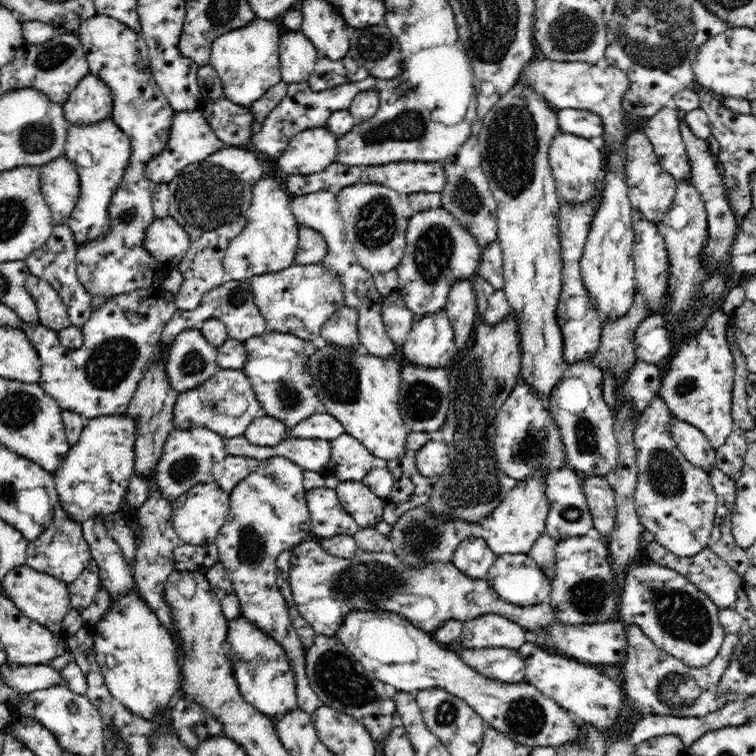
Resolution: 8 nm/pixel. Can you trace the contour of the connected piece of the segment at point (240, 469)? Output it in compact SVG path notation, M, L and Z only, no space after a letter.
M226 455L212 467L214 482L229 494L241 480L256 470L258 463L259 460L254 458Z

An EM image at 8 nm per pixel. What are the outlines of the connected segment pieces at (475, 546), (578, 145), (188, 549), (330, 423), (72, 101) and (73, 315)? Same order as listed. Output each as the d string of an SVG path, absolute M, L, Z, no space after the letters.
M470 537L463 540L454 552L452 563L468 578L485 580L489 568L494 564L496 554L489 549L488 543L482 537Z
M558 132L550 144L548 158L560 200L568 205L578 205L589 202L595 196L597 183L605 176L599 142L568 132Z
M184 543L174 548L173 559L176 570L205 574L219 560L219 554L215 544L192 546Z
M324 412L313 414L301 423L296 424L288 431L288 437L333 441L344 433L345 428L341 425L341 422L331 414Z
M94 74L80 79L63 104L63 117L72 126L88 126L111 116L112 91Z
M56 225L44 246L39 250L34 250L25 261L30 269L30 274L45 280L58 292L67 307L71 325L82 329L84 323L90 318L96 308L92 306L92 294L82 286L76 274L77 248L74 234L70 231L70 228L67 225Z

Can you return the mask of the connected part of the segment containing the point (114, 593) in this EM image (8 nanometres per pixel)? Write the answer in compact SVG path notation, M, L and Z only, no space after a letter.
M88 518L81 527L92 561L98 565L101 586L109 592L111 600L128 594L135 588L134 577L121 546L109 535L104 518Z

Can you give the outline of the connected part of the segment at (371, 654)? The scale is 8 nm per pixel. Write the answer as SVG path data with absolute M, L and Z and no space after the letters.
M364 609L351 610L344 619L342 626L335 632L337 639L368 674L374 674L384 684L395 690L418 693L420 690L440 688L462 699L484 720L487 726L508 735L514 742L536 748L553 746L558 748L566 742L578 742L582 738L582 730L577 728L578 721L558 703L538 691L532 684L518 682L506 684L479 674L460 659L460 656L440 645L421 628L408 622L403 616L388 611L369 611Z

